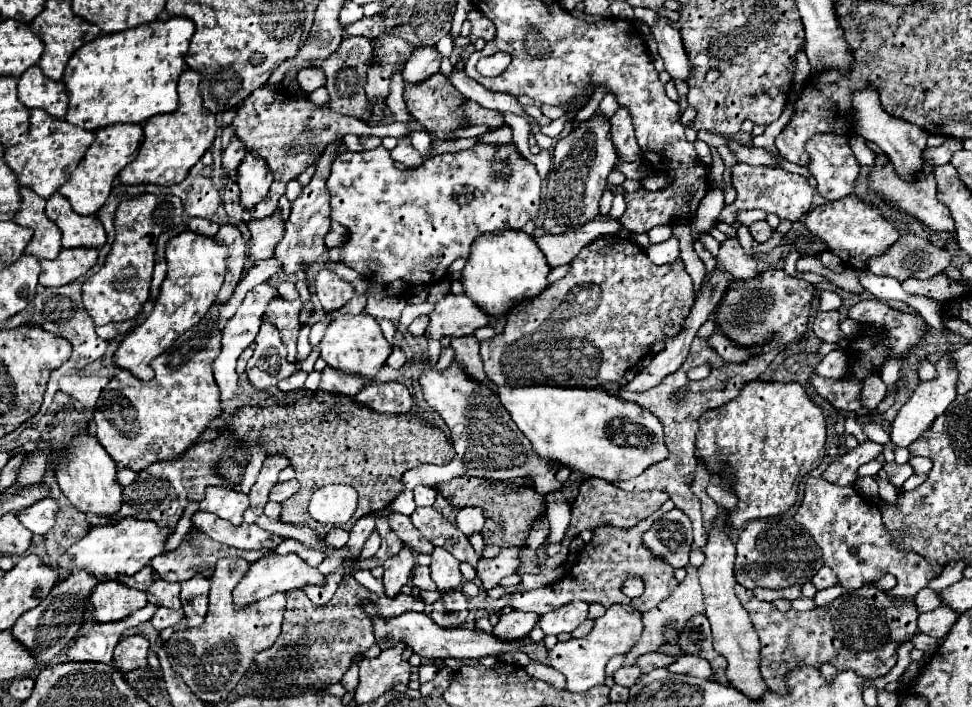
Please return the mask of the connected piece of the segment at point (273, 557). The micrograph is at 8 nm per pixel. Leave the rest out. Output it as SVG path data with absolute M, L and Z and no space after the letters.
M268 554L264 558L260 558L258 562L254 562L246 574L246 578L240 580L240 584L234 588L234 602L238 606L246 606L246 604L252 604L254 600L262 600L262 598L268 598L276 592L288 592L288 590L294 590L294 588L304 588L304 586L310 586L310 584L316 584L316 586L324 586L326 584L326 576L318 570L318 568L312 568L308 566L298 554Z

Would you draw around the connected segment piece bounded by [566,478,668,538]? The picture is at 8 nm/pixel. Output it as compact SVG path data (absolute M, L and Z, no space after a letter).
M586 478L578 486L578 496L570 502L570 526L566 530L566 538L574 538L584 530L596 530L606 524L612 524L616 528L632 528L640 520L644 520L652 512L656 512L666 500L668 500L666 494L658 492L658 490L630 494L602 478Z

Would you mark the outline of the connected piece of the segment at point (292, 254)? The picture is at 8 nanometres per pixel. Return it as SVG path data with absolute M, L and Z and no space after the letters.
M336 140L334 144L330 144L330 148L326 148L326 152L322 154L322 158L316 164L314 178L310 180L308 186L302 188L302 194L292 202L292 212L290 212L290 218L286 220L286 234L274 250L274 258L278 258L280 264L282 264L280 274L292 276L298 270L306 270L320 256L324 256L328 252L328 246L326 246L326 240L324 240L326 234L330 232L330 194L326 192L326 176L330 174L330 164L336 158L334 148L340 142L342 140Z

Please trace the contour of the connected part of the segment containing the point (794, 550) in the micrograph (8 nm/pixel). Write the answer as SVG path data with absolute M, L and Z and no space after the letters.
M778 516L778 520L758 520L748 522L740 532L736 544L738 556L734 564L736 582L746 588L786 588L794 584L810 582L810 578L820 570L820 552L814 548L814 540L810 540L808 532L794 522L794 518Z

